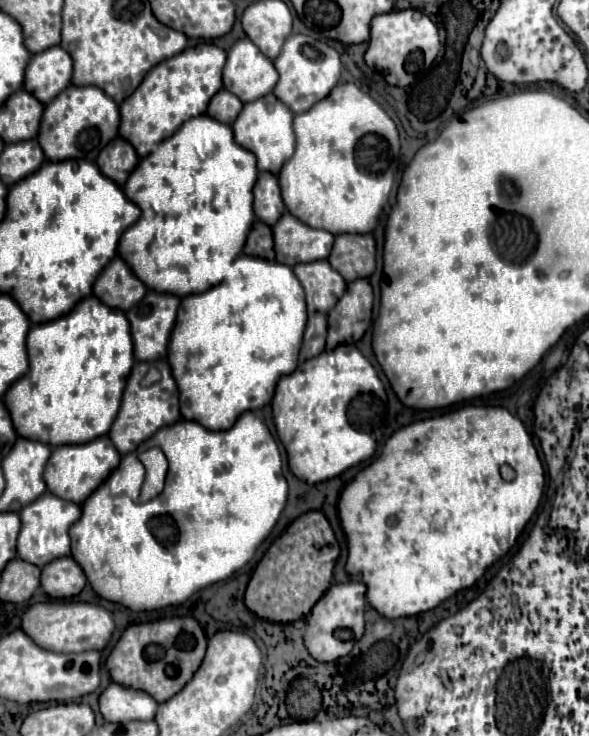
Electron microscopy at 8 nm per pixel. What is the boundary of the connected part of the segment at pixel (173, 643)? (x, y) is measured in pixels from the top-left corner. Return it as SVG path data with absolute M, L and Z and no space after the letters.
M194 617L162 619L128 627L112 649L106 669L114 683L142 689L156 697L158 703L164 703L192 679L204 659L204 651L206 635Z

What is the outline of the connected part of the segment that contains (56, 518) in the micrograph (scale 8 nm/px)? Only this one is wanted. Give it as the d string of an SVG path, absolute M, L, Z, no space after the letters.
M46 491L42 497L32 501L32 505L26 505L20 511L20 537L18 537L18 557L24 561L32 561L32 565L48 565L50 561L58 557L70 555L70 537L68 529L74 521L80 519L80 505L72 501L64 501L50 491Z

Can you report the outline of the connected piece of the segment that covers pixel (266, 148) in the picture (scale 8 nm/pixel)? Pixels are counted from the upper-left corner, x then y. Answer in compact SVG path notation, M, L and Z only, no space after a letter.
M264 95L252 103L246 103L240 111L240 117L234 121L232 129L236 133L236 143L244 145L246 149L252 149L258 159L258 169L268 173L278 173L286 159L294 153L294 129L292 129L294 113L276 97L276 95Z

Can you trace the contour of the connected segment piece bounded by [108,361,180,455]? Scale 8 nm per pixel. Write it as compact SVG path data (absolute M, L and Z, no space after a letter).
M138 361L134 367L132 367L132 373L128 377L128 383L126 383L126 389L124 389L124 397L122 397L122 405L120 405L120 413L110 429L110 437L112 437L112 443L116 445L116 449L120 449L120 453L132 453L136 451L136 447L146 441L150 435L154 435L160 427L166 427L166 425L174 425L176 421L180 421L180 405L178 405L178 389L176 389L176 383L172 379L172 375L168 375L164 369L162 369L162 379L150 387L142 387L140 381L142 377L148 373L150 365L148 363L142 363Z

